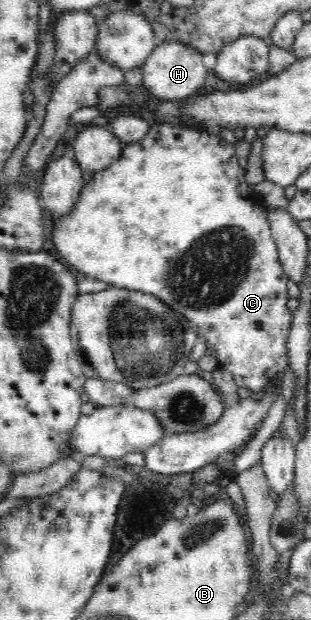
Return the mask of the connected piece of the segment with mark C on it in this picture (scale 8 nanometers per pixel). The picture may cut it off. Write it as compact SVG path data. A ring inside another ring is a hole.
M154 123L142 140L124 144L118 160L94 172L92 178L94 182L91 180L83 186L80 198L76 201L71 213L63 217L54 217L51 242L55 254L60 254L61 258L64 258L72 268L92 278L98 278L102 282L108 282L114 287L150 292L176 312L182 313L196 327L198 336L206 340L206 346L214 349L220 368L230 372L237 386L259 393L269 390L268 386L278 381L279 375L289 366L287 342L293 312L286 305L289 297L286 288L288 278L279 261L277 244L272 238L271 226L268 222L269 209L251 202L252 190L245 176L246 169L240 167L235 145L224 141L220 135L208 134L205 128L198 130L196 127Z

